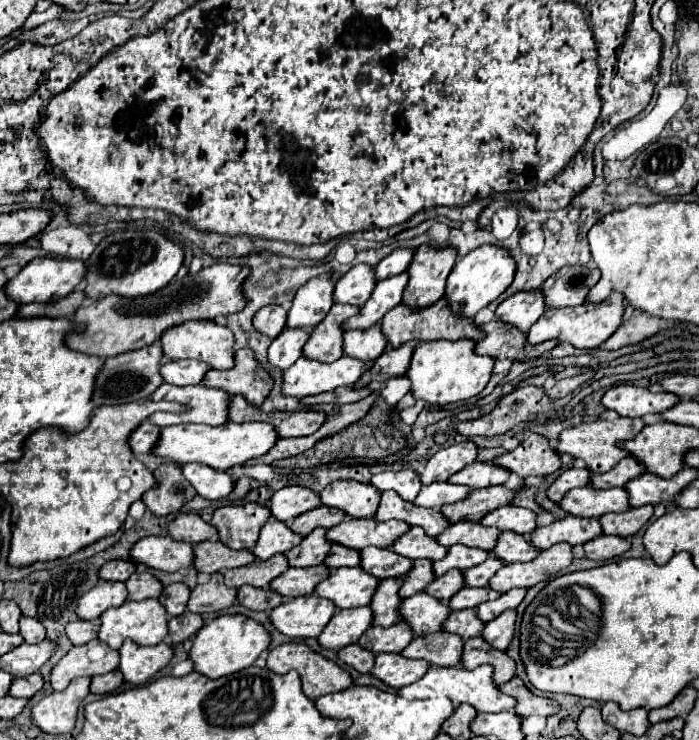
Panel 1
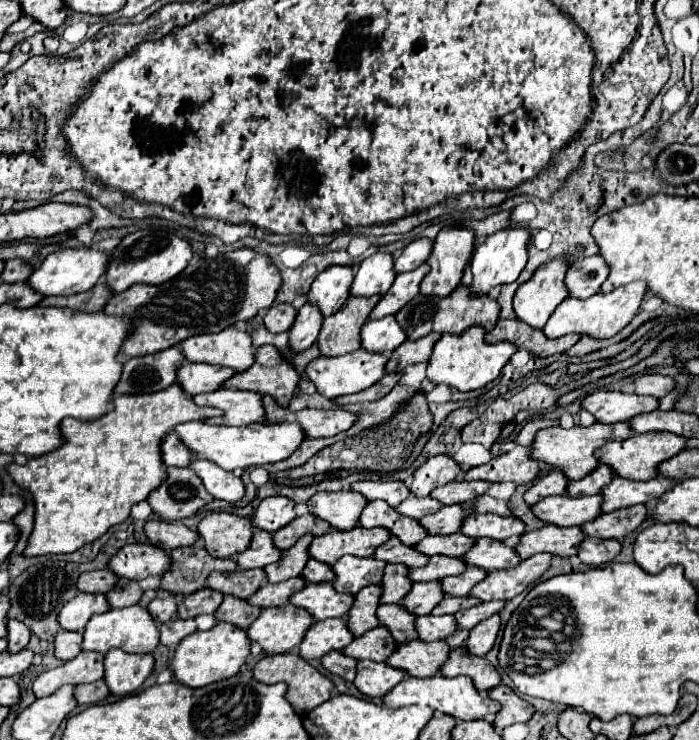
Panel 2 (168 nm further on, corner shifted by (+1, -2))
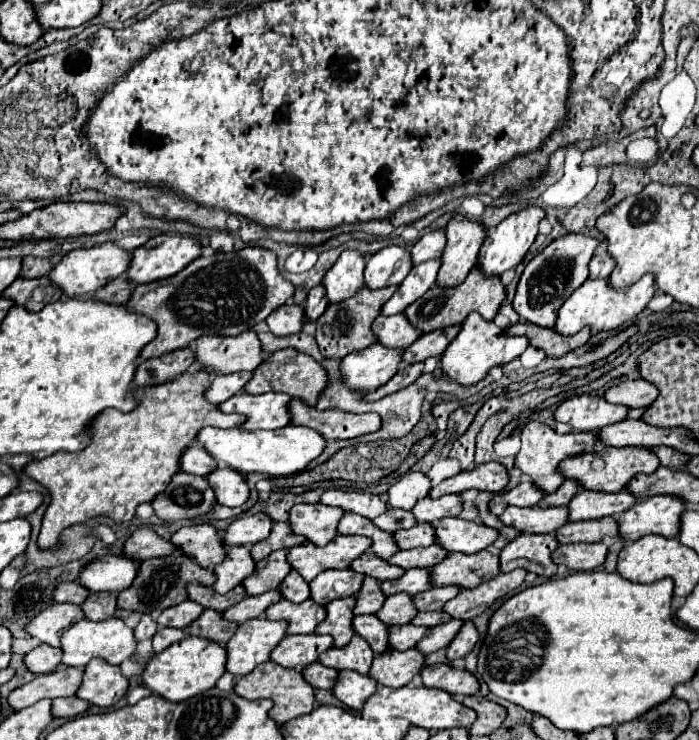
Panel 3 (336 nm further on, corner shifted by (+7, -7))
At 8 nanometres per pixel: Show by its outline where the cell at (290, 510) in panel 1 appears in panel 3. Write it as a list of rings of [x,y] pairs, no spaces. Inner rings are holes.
[[[265,514],[237,518],[225,530],[223,544],[225,546],[253,546],[255,542],[261,542],[265,536],[269,536],[271,526],[273,522]]]

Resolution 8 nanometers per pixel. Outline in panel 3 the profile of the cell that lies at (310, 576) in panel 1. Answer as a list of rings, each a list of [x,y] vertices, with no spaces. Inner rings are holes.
[[[269,590],[259,596],[245,596],[237,606],[231,606],[221,616],[231,622],[245,622],[251,618],[259,618],[267,610],[267,606],[271,606],[279,600],[281,600],[281,594],[277,594],[277,590]]]

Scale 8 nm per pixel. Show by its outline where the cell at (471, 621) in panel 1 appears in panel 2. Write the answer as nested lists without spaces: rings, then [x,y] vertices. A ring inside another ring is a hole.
[[[421,615],[415,621],[415,627],[419,629],[419,639],[421,641],[439,641],[439,639],[447,639],[449,635],[453,635],[459,627],[453,615]]]

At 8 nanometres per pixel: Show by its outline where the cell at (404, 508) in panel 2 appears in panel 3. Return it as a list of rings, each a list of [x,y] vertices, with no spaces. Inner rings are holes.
[[[387,508],[381,516],[373,518],[373,524],[375,524],[379,530],[385,530],[385,532],[389,532],[389,534],[393,534],[393,532],[397,532],[397,530],[403,530],[403,528],[415,526],[411,512],[405,512],[405,510],[389,510],[389,508]]]

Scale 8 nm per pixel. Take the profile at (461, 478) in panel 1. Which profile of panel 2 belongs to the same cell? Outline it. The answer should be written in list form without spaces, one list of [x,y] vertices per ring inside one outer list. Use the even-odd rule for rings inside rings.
[[[451,481],[447,485],[441,485],[439,489],[431,491],[431,497],[443,501],[443,505],[453,503],[469,503],[483,495],[491,487],[489,481]]]

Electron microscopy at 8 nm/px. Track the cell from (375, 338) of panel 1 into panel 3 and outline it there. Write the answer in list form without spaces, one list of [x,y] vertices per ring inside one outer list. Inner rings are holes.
[[[405,312],[393,314],[393,316],[379,316],[373,322],[373,332],[377,332],[379,344],[383,344],[383,346],[401,346],[401,348],[411,346],[423,334],[419,328],[415,328],[407,320]]]

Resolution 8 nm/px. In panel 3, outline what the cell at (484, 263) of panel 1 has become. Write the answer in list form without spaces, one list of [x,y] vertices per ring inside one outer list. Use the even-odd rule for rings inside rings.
[[[525,206],[519,212],[507,216],[501,224],[497,224],[495,228],[489,230],[481,252],[479,252],[479,264],[483,268],[483,272],[487,276],[501,276],[505,270],[515,268],[517,264],[521,264],[521,260],[525,258],[527,250],[531,248],[531,244],[535,242],[537,236],[537,226],[539,222],[545,218],[545,210],[539,206]]]

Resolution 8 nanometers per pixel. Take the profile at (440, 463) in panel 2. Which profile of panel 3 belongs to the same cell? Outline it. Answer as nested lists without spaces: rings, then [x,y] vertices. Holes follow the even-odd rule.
[[[409,472],[387,490],[387,504],[391,508],[411,510],[417,500],[429,494],[431,480],[421,472]]]

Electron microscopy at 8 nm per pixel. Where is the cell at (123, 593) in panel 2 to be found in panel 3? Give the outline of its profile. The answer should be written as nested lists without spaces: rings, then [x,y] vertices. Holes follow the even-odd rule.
[[[109,592],[89,594],[87,600],[81,604],[81,610],[87,620],[93,620],[93,622],[107,620],[117,610],[117,594],[109,594]]]

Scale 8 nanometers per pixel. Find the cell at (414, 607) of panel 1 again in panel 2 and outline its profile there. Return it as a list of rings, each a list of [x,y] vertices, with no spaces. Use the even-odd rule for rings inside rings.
[[[401,603],[379,605],[377,617],[385,627],[391,629],[391,635],[395,637],[397,643],[407,643],[411,639],[419,639],[417,629],[415,629],[417,615],[413,615],[411,611],[403,609]]]

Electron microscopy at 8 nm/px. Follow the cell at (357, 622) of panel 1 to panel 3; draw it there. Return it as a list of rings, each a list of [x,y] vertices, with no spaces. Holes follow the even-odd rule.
[[[309,634],[309,636],[285,636],[269,654],[275,664],[283,668],[297,668],[303,670],[313,660],[319,658],[321,652],[333,646],[329,636]]]

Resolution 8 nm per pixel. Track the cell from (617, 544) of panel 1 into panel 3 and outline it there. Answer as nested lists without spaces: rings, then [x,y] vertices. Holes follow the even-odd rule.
[[[595,542],[595,544],[565,544],[559,546],[553,552],[553,562],[555,564],[563,564],[571,570],[595,570],[605,562],[605,554],[607,554],[607,546],[603,542]]]

